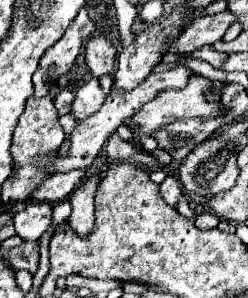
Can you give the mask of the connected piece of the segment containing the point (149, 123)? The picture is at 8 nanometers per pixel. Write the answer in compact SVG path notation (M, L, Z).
M195 75L193 81L181 91L165 91L159 93L141 113L133 117L135 121L135 135L133 141L141 145L139 137L147 135L151 137L157 129L165 129L177 119L189 119L189 117L213 117L221 115L223 109L221 105L209 105L205 101L205 89L209 89L209 79Z

